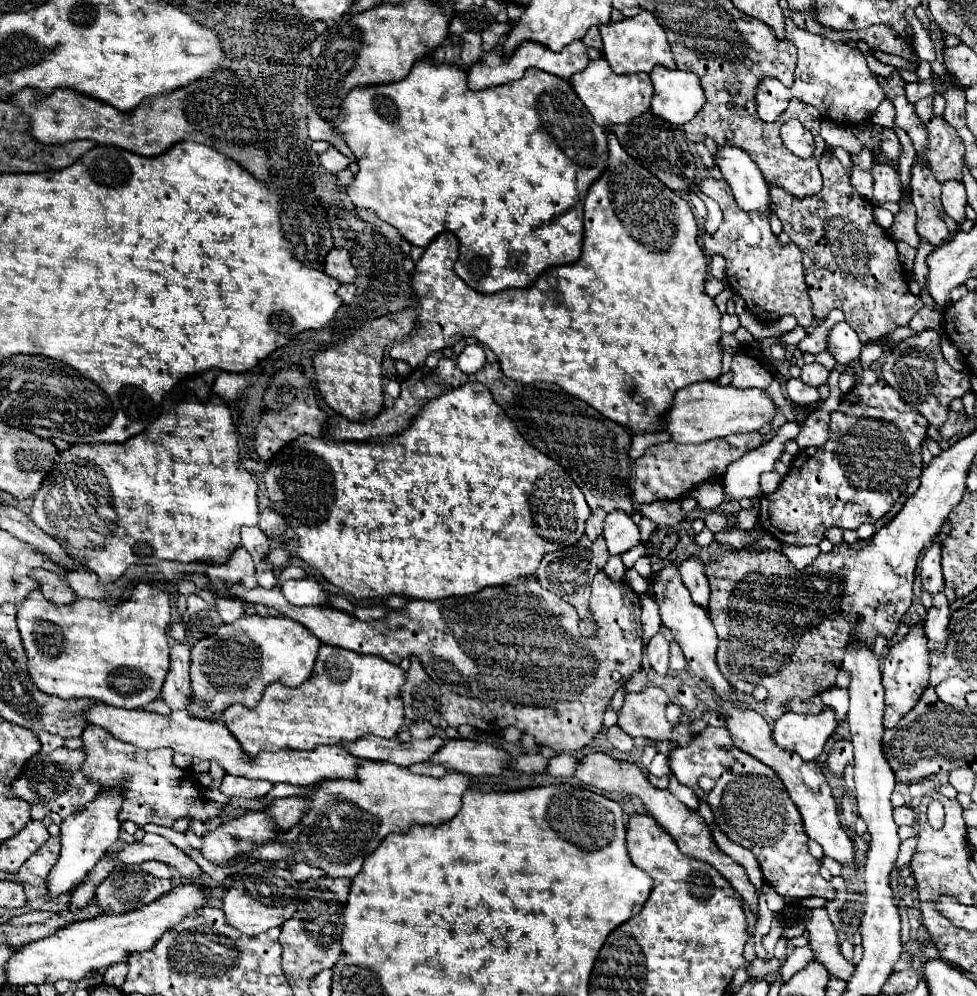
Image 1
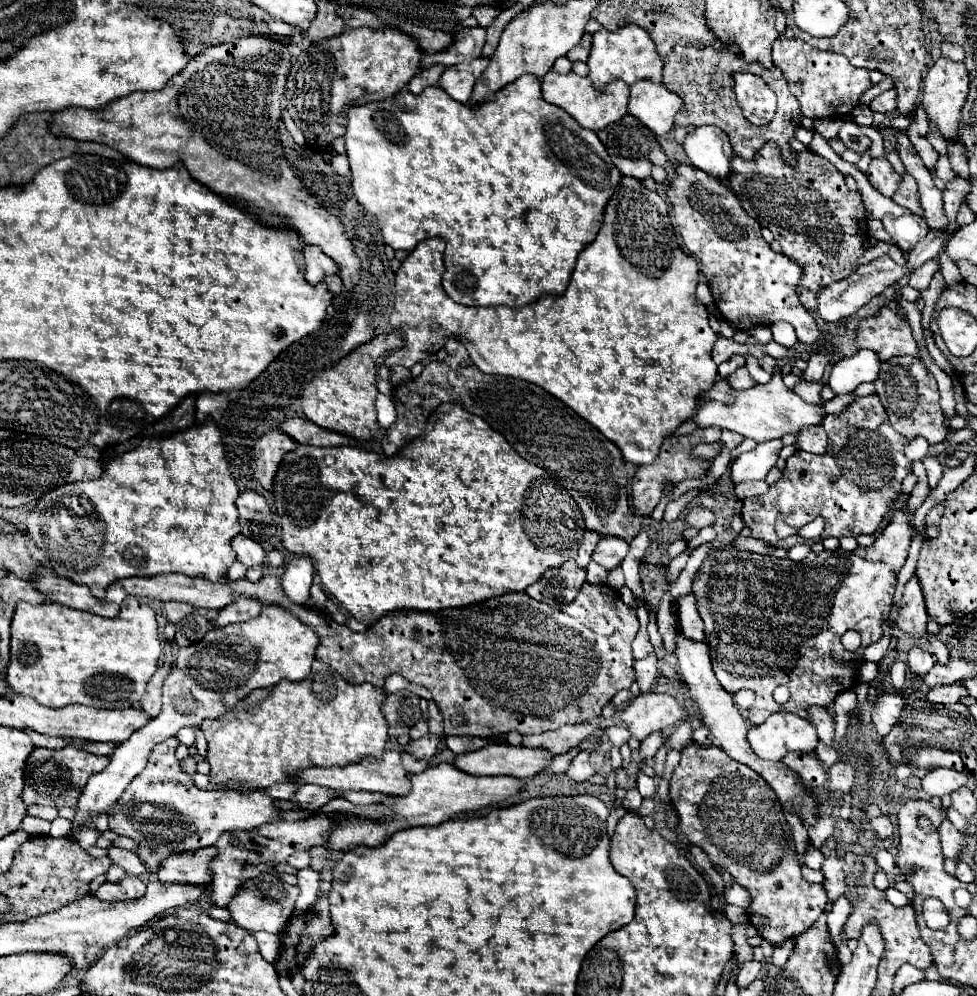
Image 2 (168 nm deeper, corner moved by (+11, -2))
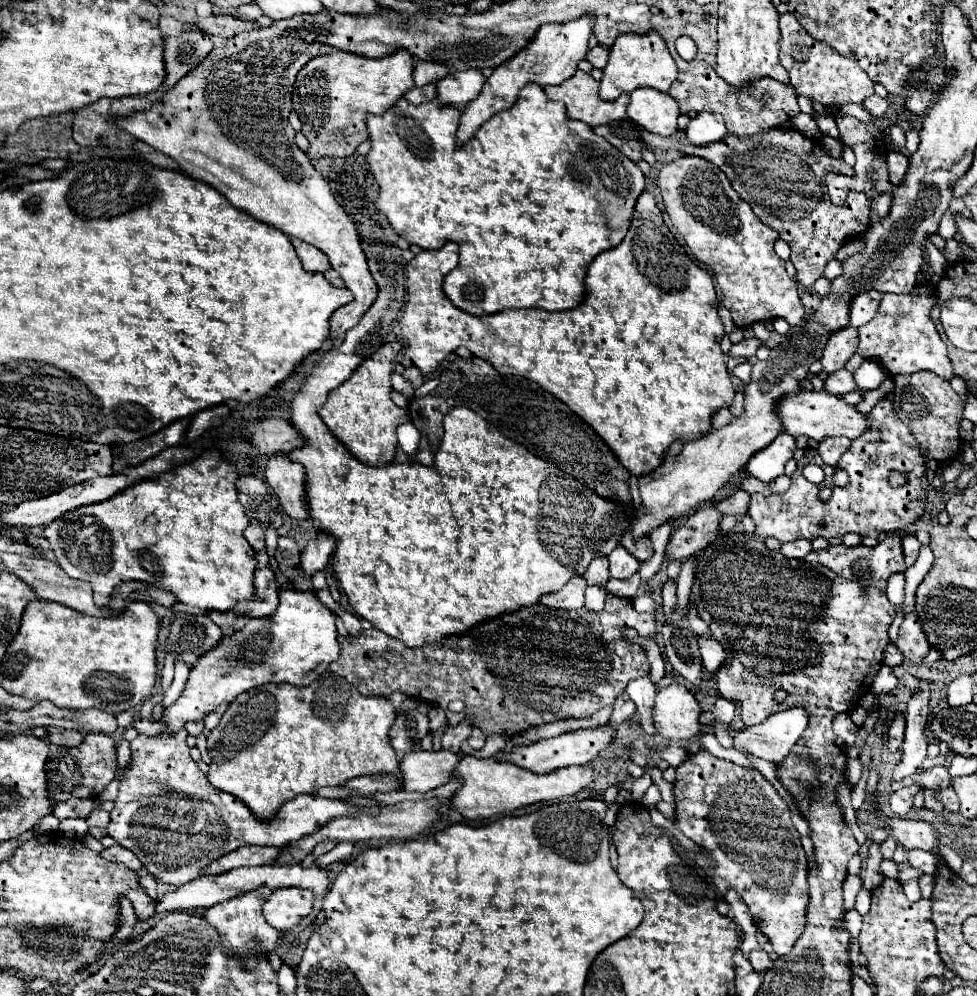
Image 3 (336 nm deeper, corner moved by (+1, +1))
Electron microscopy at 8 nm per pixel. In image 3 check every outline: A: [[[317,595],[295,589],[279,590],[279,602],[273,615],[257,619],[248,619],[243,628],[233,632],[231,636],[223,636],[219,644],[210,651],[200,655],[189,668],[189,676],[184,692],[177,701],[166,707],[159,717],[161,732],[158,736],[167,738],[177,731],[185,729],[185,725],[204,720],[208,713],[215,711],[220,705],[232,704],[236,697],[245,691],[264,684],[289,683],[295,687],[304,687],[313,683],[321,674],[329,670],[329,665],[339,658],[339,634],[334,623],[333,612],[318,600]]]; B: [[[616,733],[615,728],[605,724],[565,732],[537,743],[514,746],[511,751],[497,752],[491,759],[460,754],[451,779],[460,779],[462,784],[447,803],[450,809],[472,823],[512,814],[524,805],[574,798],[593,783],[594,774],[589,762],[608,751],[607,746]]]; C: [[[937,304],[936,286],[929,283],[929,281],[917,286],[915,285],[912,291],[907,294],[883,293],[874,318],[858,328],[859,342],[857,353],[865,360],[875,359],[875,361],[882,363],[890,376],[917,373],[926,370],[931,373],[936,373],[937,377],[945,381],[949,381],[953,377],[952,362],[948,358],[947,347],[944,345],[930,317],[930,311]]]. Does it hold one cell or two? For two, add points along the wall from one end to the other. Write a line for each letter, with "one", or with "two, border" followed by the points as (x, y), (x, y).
A: one
B: two, border (490, 759), (511, 762), (536, 773), (547, 773), (555, 768), (570, 765), (588, 764)
C: one

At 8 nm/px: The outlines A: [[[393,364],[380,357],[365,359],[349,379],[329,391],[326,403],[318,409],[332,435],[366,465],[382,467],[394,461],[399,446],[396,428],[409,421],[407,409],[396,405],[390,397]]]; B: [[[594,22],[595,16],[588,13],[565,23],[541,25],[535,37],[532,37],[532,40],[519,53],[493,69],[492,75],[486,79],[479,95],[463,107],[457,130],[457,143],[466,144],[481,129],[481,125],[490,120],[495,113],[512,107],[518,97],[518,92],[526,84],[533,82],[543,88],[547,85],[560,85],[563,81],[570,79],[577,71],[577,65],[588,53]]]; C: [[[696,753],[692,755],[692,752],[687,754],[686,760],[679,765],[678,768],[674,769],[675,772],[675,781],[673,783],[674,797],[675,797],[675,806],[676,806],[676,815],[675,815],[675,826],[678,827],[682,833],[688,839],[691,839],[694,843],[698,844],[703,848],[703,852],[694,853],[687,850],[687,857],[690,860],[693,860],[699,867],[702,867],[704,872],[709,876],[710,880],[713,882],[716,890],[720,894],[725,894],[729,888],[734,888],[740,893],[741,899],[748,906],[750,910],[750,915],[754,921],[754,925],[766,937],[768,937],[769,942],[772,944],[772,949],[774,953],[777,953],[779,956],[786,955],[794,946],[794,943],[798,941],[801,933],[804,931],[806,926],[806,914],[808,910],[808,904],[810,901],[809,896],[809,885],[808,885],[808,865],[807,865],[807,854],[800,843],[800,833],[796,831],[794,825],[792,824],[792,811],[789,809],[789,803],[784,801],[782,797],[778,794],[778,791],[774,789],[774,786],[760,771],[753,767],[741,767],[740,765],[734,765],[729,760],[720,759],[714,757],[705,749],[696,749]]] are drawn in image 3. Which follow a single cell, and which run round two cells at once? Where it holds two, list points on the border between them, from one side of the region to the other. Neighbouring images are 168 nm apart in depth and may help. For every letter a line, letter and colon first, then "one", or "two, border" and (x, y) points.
A: one
B: one
C: one

